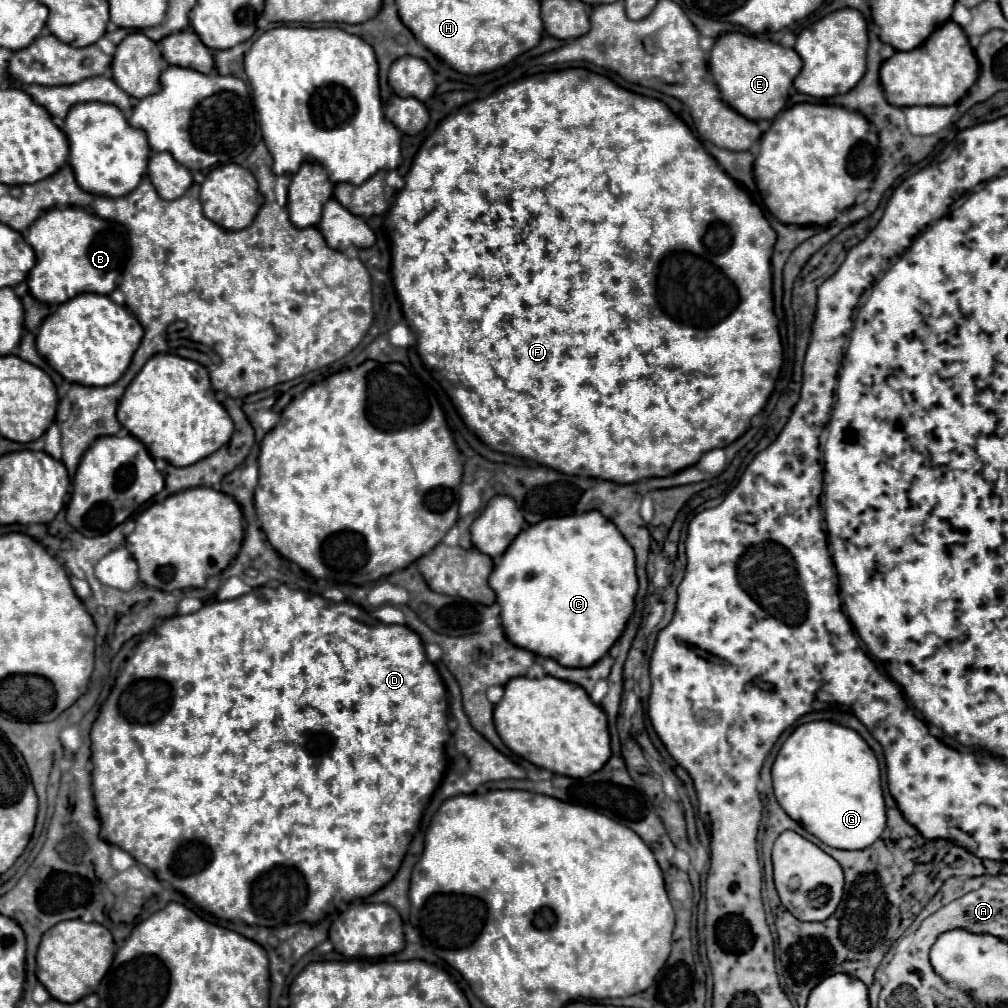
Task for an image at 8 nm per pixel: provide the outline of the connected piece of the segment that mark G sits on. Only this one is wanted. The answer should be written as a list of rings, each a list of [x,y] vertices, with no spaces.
[[[832,721],[796,727],[776,755],[772,783],[780,807],[808,833],[834,849],[864,849],[886,827],[878,759],[854,729]]]

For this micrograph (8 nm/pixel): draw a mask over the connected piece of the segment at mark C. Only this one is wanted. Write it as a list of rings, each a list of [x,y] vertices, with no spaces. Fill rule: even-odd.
[[[600,511],[548,517],[516,535],[516,541],[512,541],[494,567],[490,585],[500,605],[504,633],[516,647],[550,657],[570,669],[586,669],[610,651],[634,613],[634,599],[638,593],[634,549]]]

